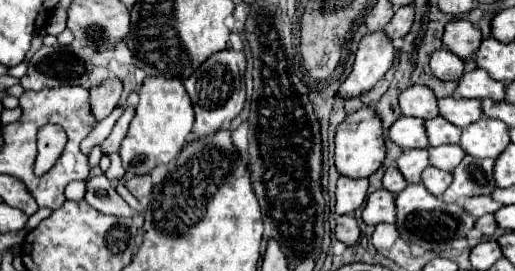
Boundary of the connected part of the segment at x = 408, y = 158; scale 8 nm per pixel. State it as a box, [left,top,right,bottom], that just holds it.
[398,149,430,183]

